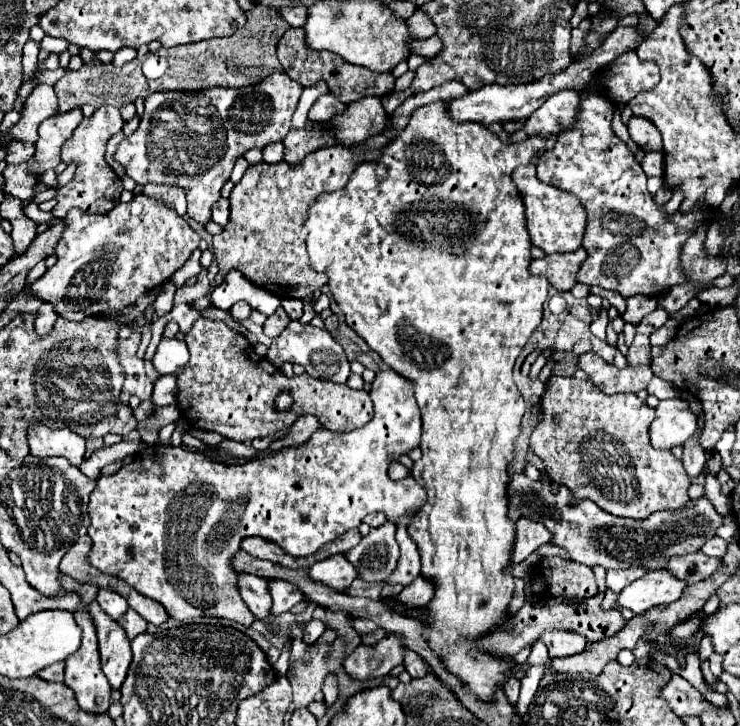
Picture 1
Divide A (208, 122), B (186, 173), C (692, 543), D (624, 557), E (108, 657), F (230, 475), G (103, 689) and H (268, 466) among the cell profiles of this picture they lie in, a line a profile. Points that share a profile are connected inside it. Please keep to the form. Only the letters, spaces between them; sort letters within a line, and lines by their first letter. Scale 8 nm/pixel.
A B
C D
E
F H
G

